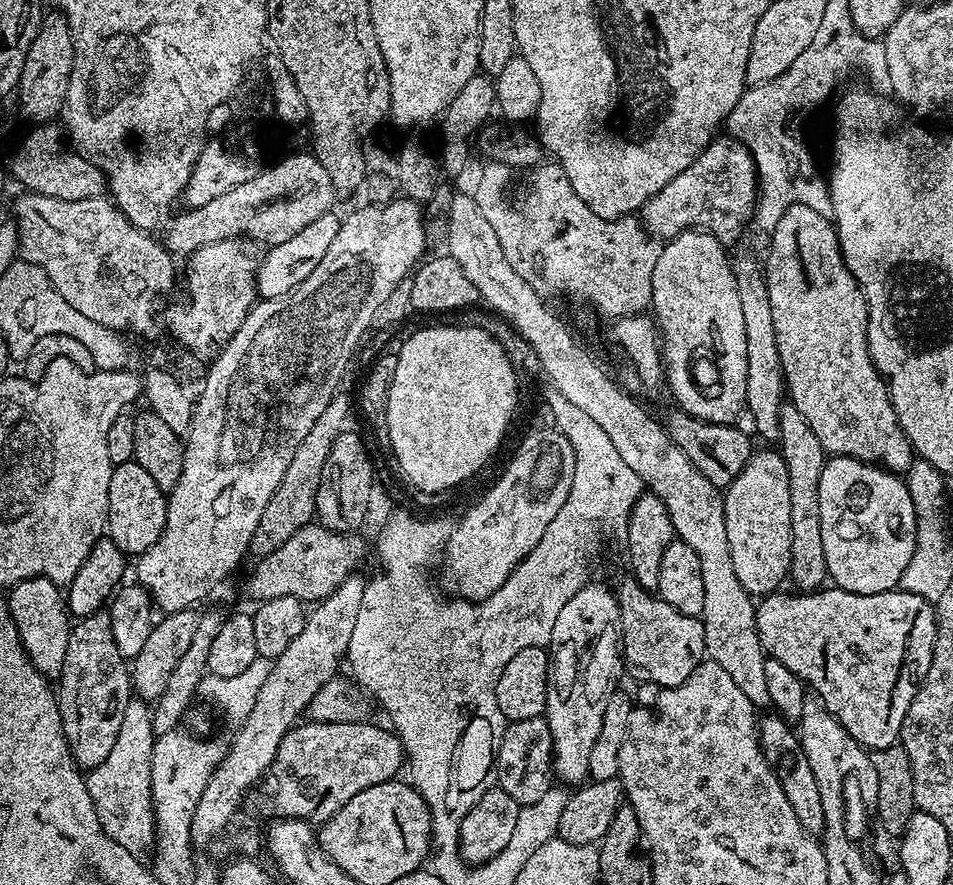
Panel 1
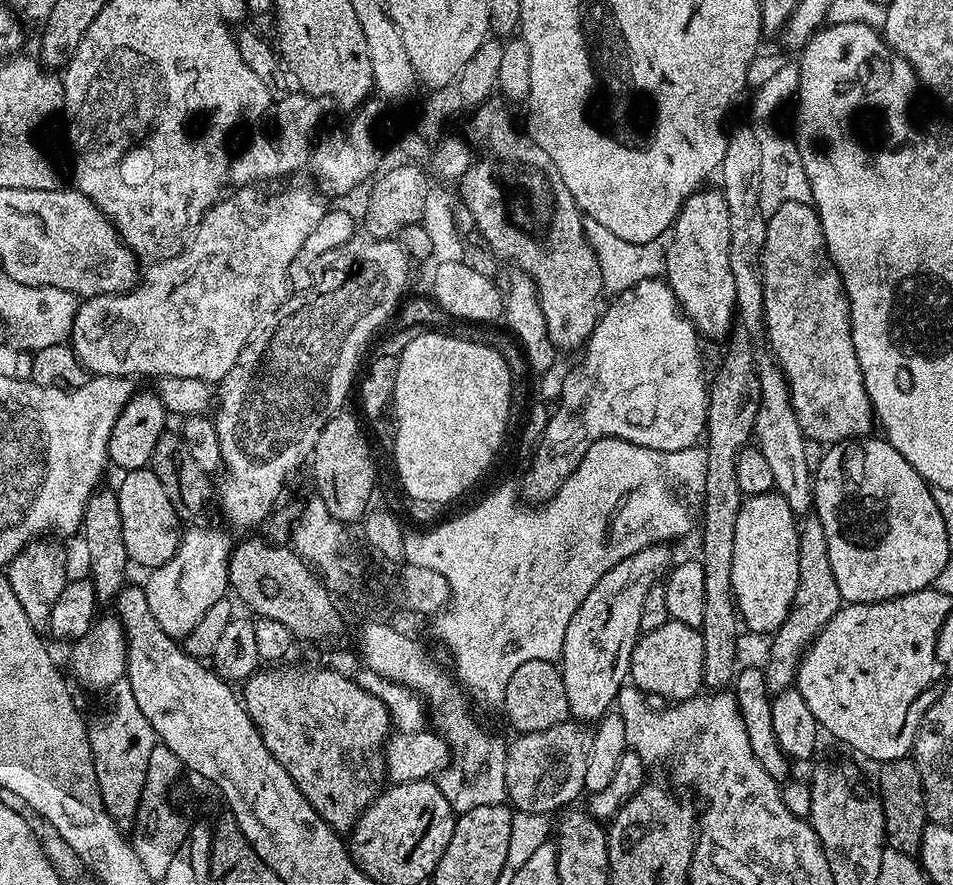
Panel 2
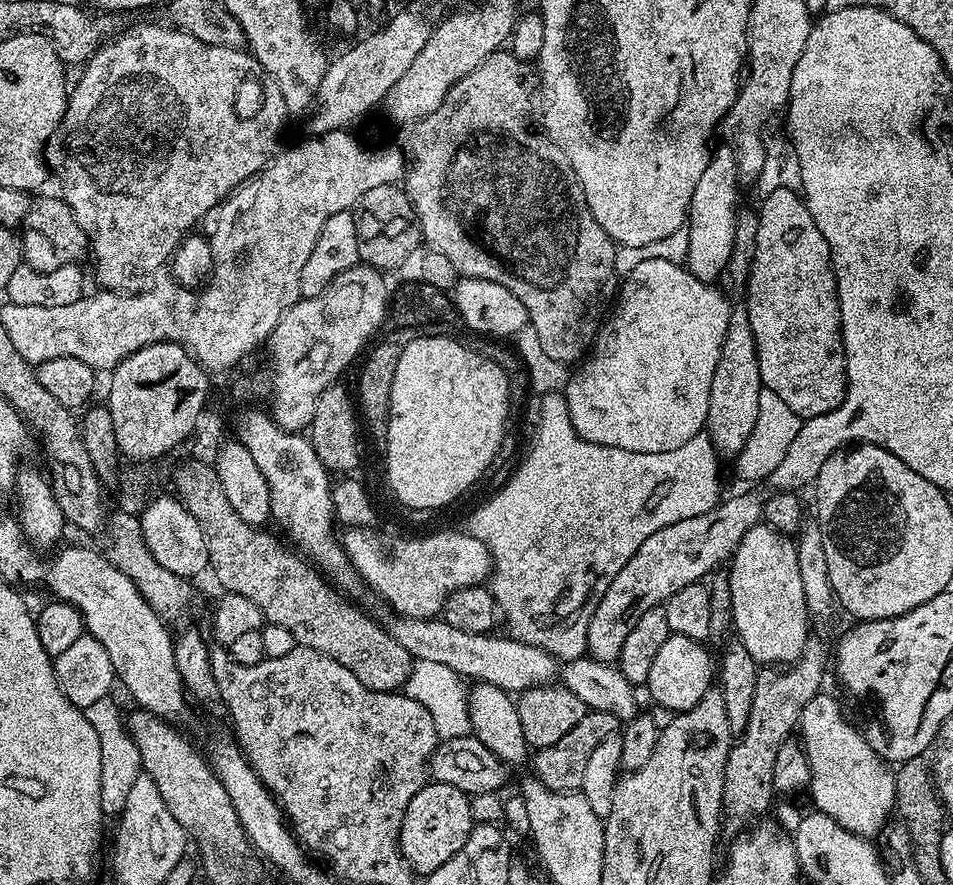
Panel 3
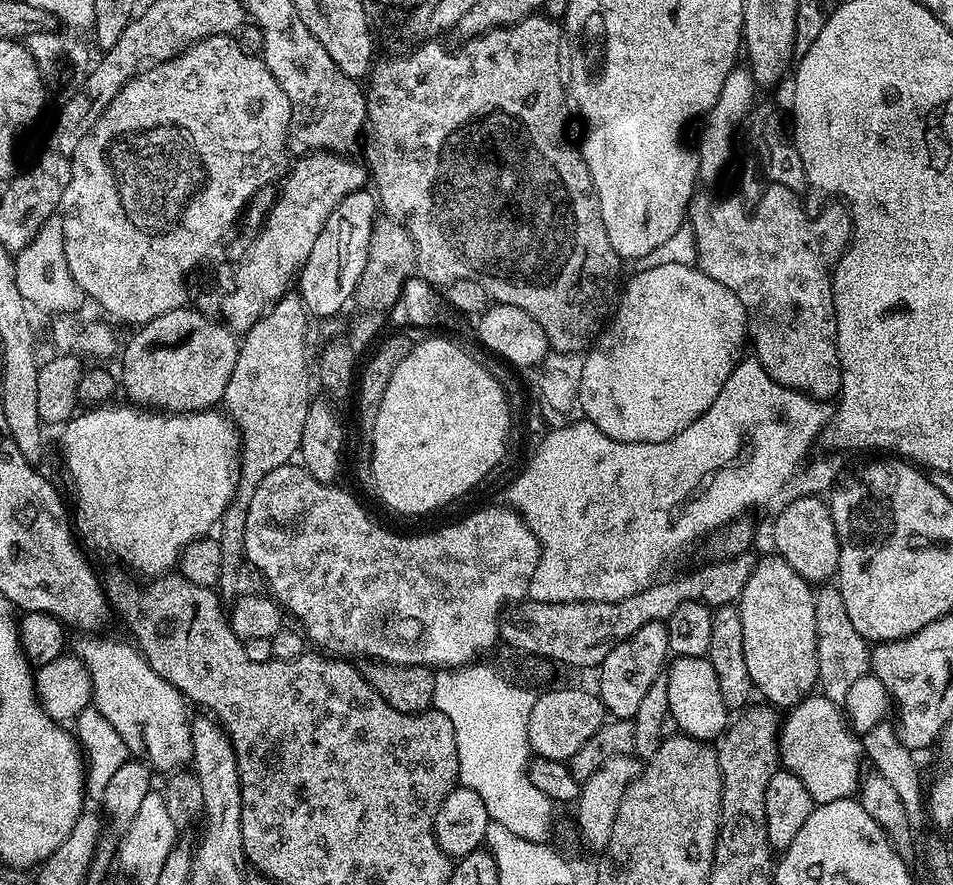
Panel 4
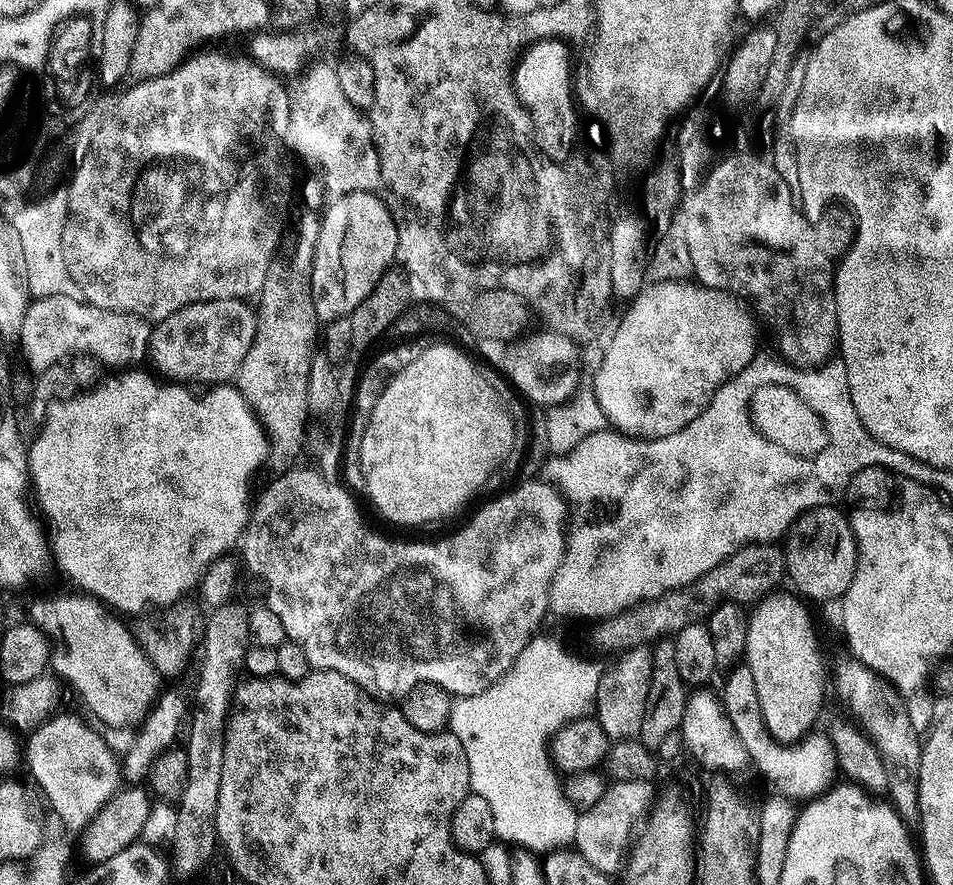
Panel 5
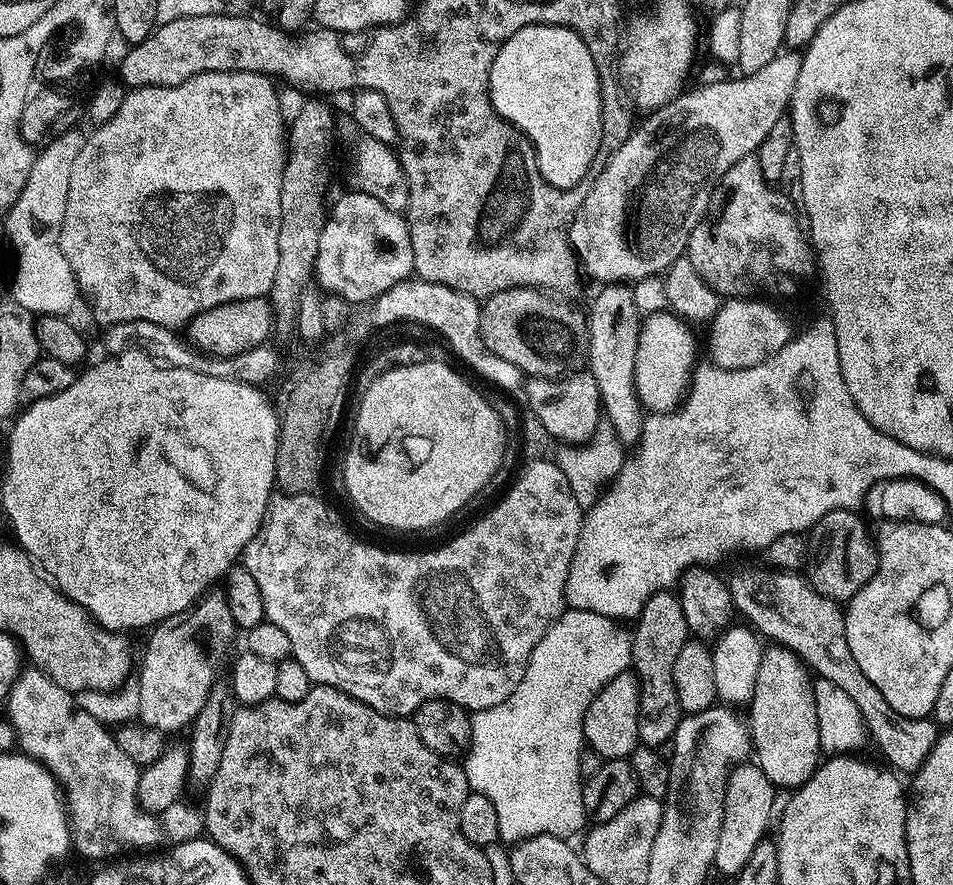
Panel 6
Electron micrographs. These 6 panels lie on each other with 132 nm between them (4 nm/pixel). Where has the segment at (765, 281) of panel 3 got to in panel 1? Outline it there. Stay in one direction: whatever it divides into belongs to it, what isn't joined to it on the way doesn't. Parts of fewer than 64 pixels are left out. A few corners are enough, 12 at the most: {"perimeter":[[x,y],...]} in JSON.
{"perimeter":[[795,204],[764,277],[790,402],[825,453],[907,473],[868,303]]}

